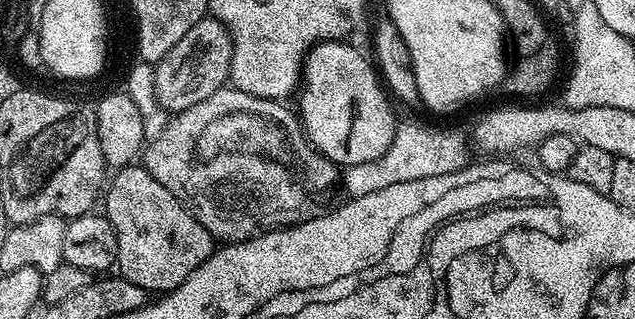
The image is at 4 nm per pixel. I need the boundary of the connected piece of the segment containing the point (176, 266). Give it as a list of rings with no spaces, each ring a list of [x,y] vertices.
[[[144,165],[122,166],[114,174],[117,175],[108,179],[103,194],[103,213],[115,228],[116,269],[120,277],[139,284],[146,292],[171,291],[208,260],[215,249],[215,239],[184,202],[171,196],[159,180],[145,171]]]

